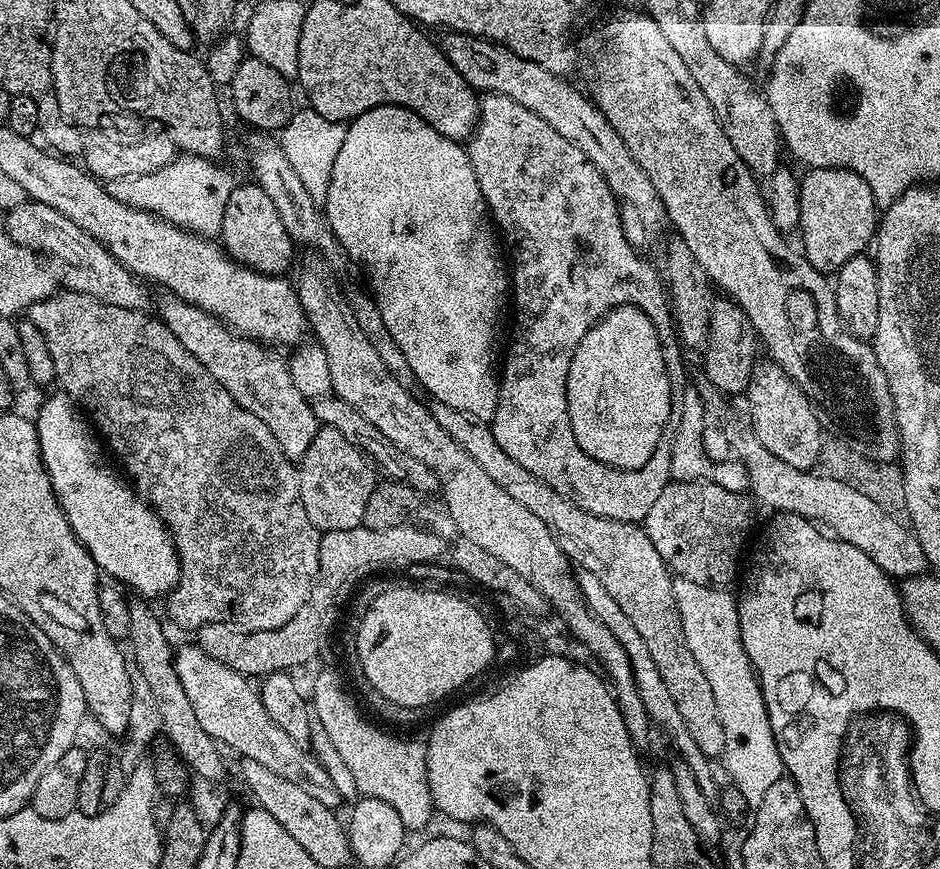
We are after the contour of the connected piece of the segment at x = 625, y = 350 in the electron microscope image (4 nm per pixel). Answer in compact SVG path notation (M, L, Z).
M639 305L613 308L587 331L567 374L567 406L571 428L578 444L596 461L610 468L640 469L663 441L664 428L672 410L674 389L662 342L651 318Z

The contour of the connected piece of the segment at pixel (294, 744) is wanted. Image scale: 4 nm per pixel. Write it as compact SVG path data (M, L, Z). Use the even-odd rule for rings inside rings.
M192 642L181 652L179 649L174 659L182 690L186 690L186 698L190 698L190 706L194 706L194 714L202 730L206 730L206 734L210 734L217 745L225 749L233 748L240 758L258 762L266 770L294 782L294 786L299 786L303 792L310 794L310 798L322 802L322 806L339 809L342 797L331 781L330 774L313 753L304 749L307 747L301 741L290 738L290 734L286 734L286 730L282 730L282 726L270 718L266 706L262 706L259 691L249 677L210 658L210 654Z

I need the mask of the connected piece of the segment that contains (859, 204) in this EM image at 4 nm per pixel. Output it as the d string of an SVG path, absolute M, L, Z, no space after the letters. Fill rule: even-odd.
M810 168L803 174L798 229L798 237L804 243L802 255L819 272L832 274L873 243L878 227L878 205L865 179L850 170Z

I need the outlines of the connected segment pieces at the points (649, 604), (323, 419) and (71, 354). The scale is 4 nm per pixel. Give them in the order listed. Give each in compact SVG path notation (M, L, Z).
M445 404L431 405L432 417L482 466L482 470L506 490L516 501L522 502L531 513L536 514L552 531L558 546L573 565L598 576L602 585L622 608L626 617L646 642L662 681L666 682L682 720L690 730L690 736L698 742L699 749L709 758L723 757L726 746L726 730L718 714L718 702L714 702L714 690L710 690L710 681L702 674L698 658L690 654L686 646L686 634L682 630L682 618L674 598L673 573L664 564L662 557L639 523L627 524L621 520L611 520L590 514L579 508L567 496L558 494L546 482L542 482L530 470L514 462L494 438L491 427L485 421L467 416L462 410L454 410Z
M334 394L327 395L321 400L313 399L311 401L317 421L325 428L338 430L338 434L342 434L342 438L346 438L346 442L350 442L358 451L363 452L387 479L402 482L413 488L417 494L432 492L435 488L437 491L441 487L441 482L434 474L434 470L430 470L430 466L426 466L426 462L418 462L418 458L414 458L414 454L394 446L394 442L390 442L390 438L386 438L386 434L382 434L382 430L378 430L378 426L374 426L374 422L366 422L366 418L362 414L358 414L358 410L354 410L354 406L350 406L350 402L338 398Z
M67 290L57 291L55 294L34 302L26 309L27 319L38 326L42 338L46 338L52 361L56 367L58 384L72 399L73 405L86 410L94 425L95 431L102 437L103 443L110 449L111 455L124 463L123 471L131 481L137 492L147 500L153 510L160 515L161 522L168 527L176 553L180 559L180 577L176 587L168 593L168 616L180 628L199 630L207 624L230 624L244 630L265 632L286 626L298 610L308 600L312 592L312 585L317 583L320 575L320 537L322 533L306 518L306 506L302 506L300 493L300 473L297 465L288 459L288 455L278 446L278 438L270 434L270 426L262 422L250 410L246 410L234 402L234 398L224 389L222 382L174 338L174 334L164 325L164 321L155 315L148 316L147 311L124 310L122 306L110 306L106 302L98 302L98 298L90 298L86 294L78 294Z

